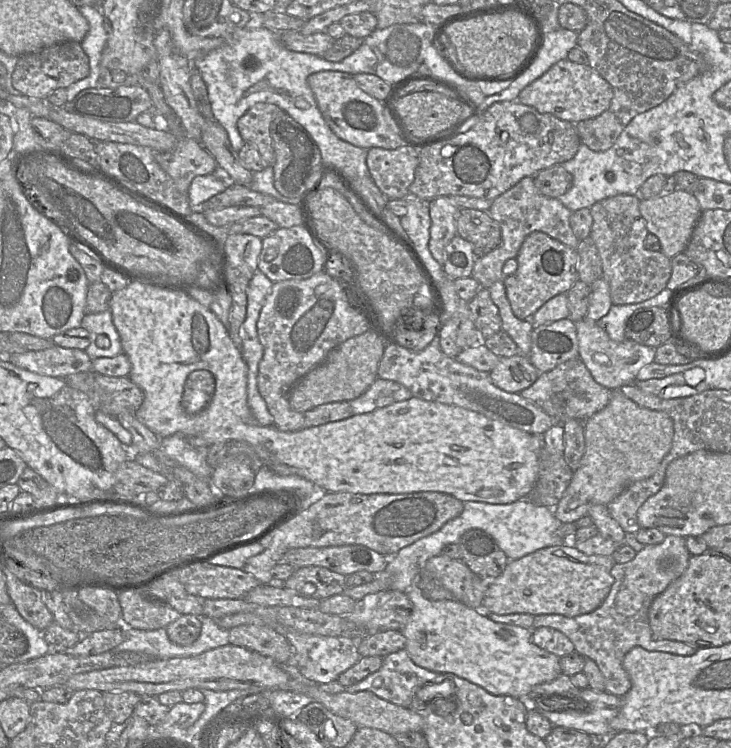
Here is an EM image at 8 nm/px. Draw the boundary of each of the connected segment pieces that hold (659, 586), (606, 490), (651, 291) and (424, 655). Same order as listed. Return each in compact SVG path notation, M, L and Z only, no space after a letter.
M666 536L659 544L646 545L631 561L613 565L613 585L597 609L576 617L559 614L536 615L532 629L549 627L563 633L574 644L576 653L592 659L597 664L605 678L605 691L623 697L631 688L631 680L622 662L632 648L642 647L647 651L680 656L691 656L699 649L680 641L655 639L649 625L649 609L653 600L683 574L690 557L683 537Z
M613 391L608 404L585 420L583 432L584 454L578 468L573 471L569 486L557 506L553 508L555 517L562 523L574 523L587 516L591 505L607 506L628 485L652 476L671 449L674 429L673 421L666 413L640 407L619 391Z
M617 195L601 200L590 207L593 224L590 237L602 262L602 276L607 281L612 304L636 304L648 300L667 287L672 272L671 259L661 251L650 251L645 247L648 235L646 222L639 210L639 198L635 195Z
M416 585L406 593L413 604L413 611L401 632L406 639L405 650L416 665L437 673L454 674L495 696L512 696L522 700L536 685L562 674L560 658L534 644L531 629L492 621L487 613L469 608L457 600L428 599Z

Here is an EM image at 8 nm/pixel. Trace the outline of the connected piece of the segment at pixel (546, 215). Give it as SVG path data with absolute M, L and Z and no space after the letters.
M533 176L524 177L511 189L495 198L487 213L501 228L501 243L488 254L475 260L471 277L482 288L488 289L495 282L503 281L504 277L515 273L515 258L523 241L532 232L544 232L572 249L576 249L580 242L570 226L572 212L558 198L542 195L535 186Z

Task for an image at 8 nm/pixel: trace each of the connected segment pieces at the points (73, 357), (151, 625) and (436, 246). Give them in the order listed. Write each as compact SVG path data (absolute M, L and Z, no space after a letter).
M56 345L45 350L13 353L8 361L30 372L61 379L92 369L92 360L85 350Z
M136 590L118 592L122 608L122 625L139 630L166 628L180 617L167 603L143 596Z
M437 197L429 201L431 218L429 250L443 268L444 250L456 232L456 217L459 208L448 197Z

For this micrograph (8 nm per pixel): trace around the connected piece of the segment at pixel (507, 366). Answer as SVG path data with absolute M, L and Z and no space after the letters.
M518 353L511 357L500 357L489 375L498 388L510 393L520 393L537 380L539 372L527 356Z

